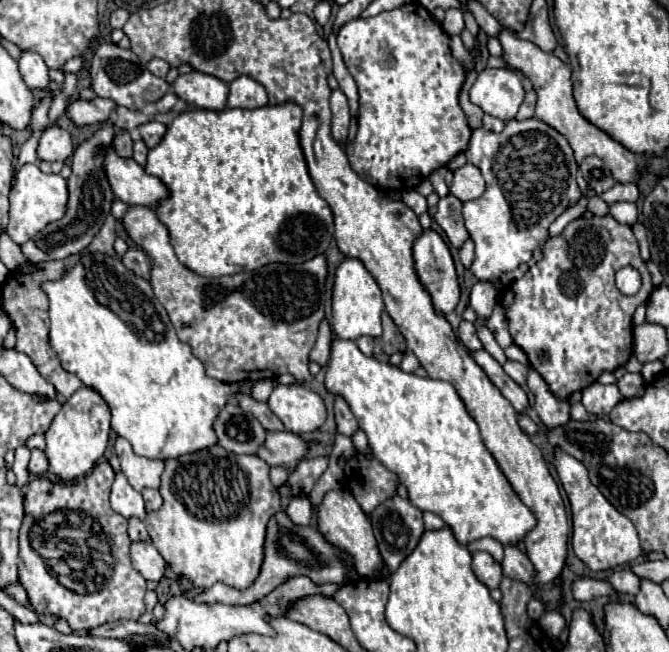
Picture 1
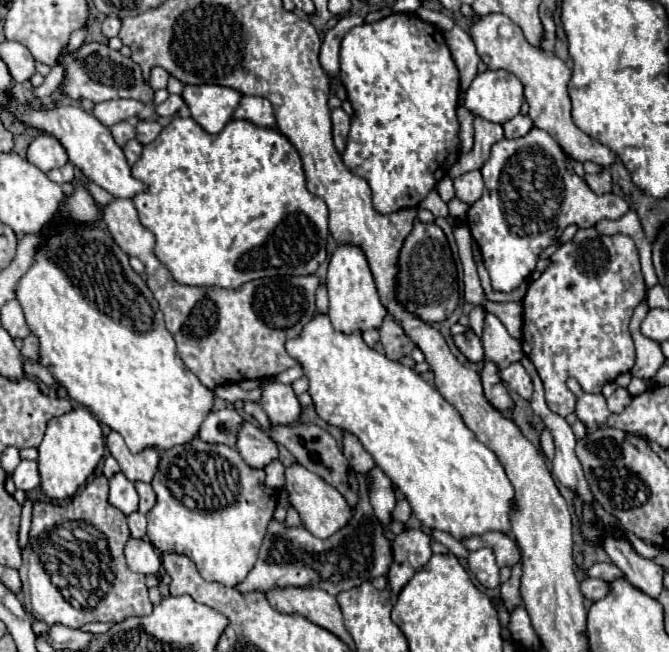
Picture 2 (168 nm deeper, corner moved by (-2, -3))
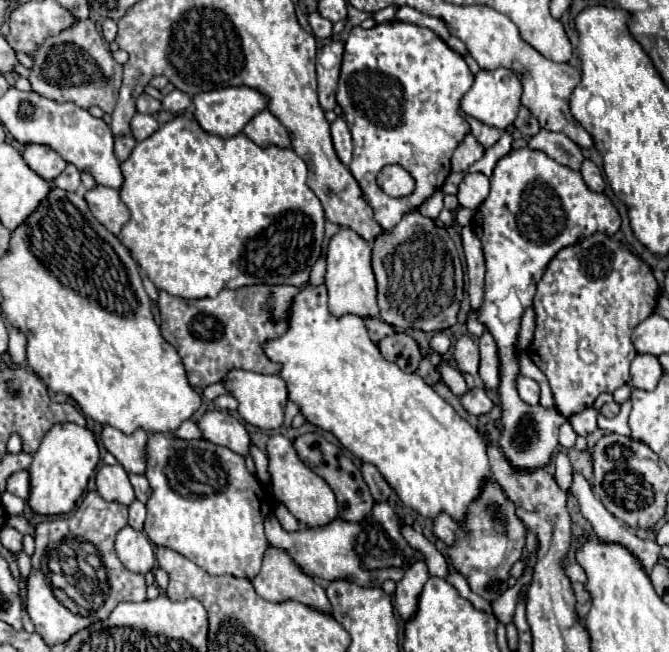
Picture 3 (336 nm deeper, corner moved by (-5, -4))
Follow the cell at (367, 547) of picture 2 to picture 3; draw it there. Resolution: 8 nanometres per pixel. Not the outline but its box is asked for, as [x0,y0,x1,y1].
[264,502,416,588]

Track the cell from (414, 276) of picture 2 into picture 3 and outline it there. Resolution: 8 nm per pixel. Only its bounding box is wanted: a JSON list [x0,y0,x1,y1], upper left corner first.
[372,210,464,332]

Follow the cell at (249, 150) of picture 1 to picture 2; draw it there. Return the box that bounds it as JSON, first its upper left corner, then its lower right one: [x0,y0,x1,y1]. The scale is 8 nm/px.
[131,117,329,289]

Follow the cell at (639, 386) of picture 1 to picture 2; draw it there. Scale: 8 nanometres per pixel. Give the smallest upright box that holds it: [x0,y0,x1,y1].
[607,387,631,413]

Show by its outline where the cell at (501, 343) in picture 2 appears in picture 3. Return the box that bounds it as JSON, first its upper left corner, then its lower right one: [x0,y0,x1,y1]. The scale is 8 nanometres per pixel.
[480,330,500,388]

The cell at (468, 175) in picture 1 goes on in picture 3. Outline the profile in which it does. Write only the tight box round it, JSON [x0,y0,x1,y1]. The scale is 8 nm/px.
[458,172,490,210]

